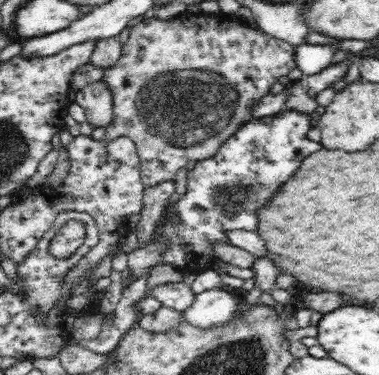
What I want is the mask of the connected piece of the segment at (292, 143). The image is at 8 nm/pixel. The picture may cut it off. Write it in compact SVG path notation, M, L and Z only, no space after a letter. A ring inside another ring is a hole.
M285 107L271 116L260 119L252 118L247 121L236 130L232 137L228 137L228 140L224 141L222 147L212 157L197 161L195 167L188 173L186 193L177 203L170 205L170 207L179 210L180 222L183 224L173 228L167 220L168 211L155 228L156 234L164 232L170 238L170 247L164 253L160 263L174 265L182 273L200 272L202 267L210 266L216 259L213 256L210 242L214 242L214 240L224 241L226 239L224 232L228 229L248 229L248 231L256 229L256 219L252 219L252 217L254 217L256 209L260 205L264 205L262 201L266 201L278 189L280 183L284 183L288 177L292 177L292 173L300 165L300 161L323 148L322 143L312 141L308 137L308 131L313 127L314 123L308 112Z

